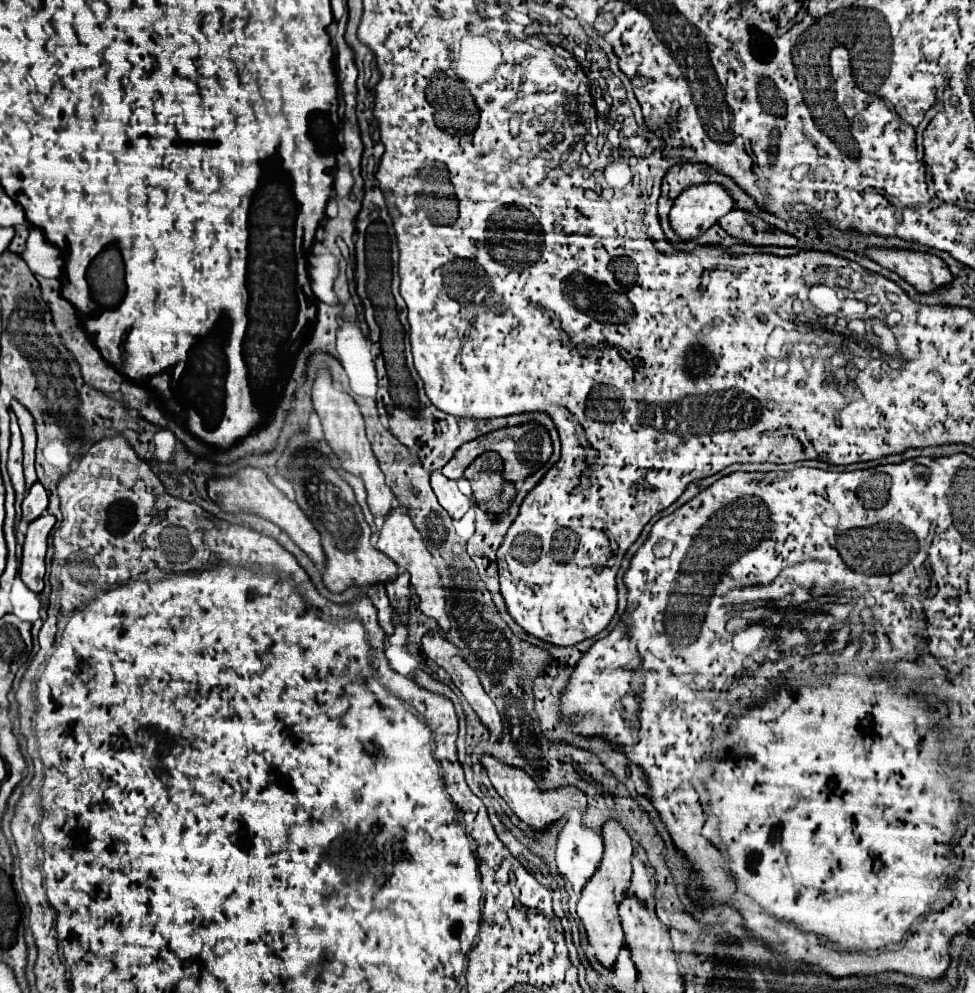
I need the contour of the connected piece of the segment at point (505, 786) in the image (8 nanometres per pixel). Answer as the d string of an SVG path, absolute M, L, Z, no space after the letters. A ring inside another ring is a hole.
M491 755L483 757L483 767L487 769L489 779L491 779L495 791L501 795L501 799L505 799L505 803L511 807L511 811L527 827L531 827L535 833L543 833L545 829L549 829L555 821L559 821L571 809L579 809L581 813L587 809L587 799L579 789L567 787L567 789L555 789L555 791L549 791L549 793L541 793L541 789L537 789L537 785L533 783L533 779L529 775L521 773L521 769L501 765L501 761L497 761Z

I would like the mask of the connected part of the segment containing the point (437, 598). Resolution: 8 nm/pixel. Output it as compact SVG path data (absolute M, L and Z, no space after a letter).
M399 509L391 511L391 515L385 519L383 529L379 533L377 549L381 553L385 553L389 559L393 559L401 571L407 571L411 575L411 585L415 587L415 591L419 595L419 609L427 617L433 617L443 631L449 631L451 621L449 621L447 611L445 611L445 589L443 589L441 577L433 565L431 553L425 547L425 541L421 541L421 535L417 533L417 529L415 529L415 525L407 513L401 513Z

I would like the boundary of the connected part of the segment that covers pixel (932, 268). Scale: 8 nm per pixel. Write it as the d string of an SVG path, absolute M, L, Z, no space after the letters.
M867 249L867 257L903 277L919 293L937 291L953 281L949 267L935 255L897 249Z

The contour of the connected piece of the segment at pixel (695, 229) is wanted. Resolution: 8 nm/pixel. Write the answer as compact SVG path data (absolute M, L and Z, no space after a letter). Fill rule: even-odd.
M697 185L697 189L687 189L677 197L669 213L669 223L679 241L693 241L731 209L733 201L729 201L729 193L721 185Z

